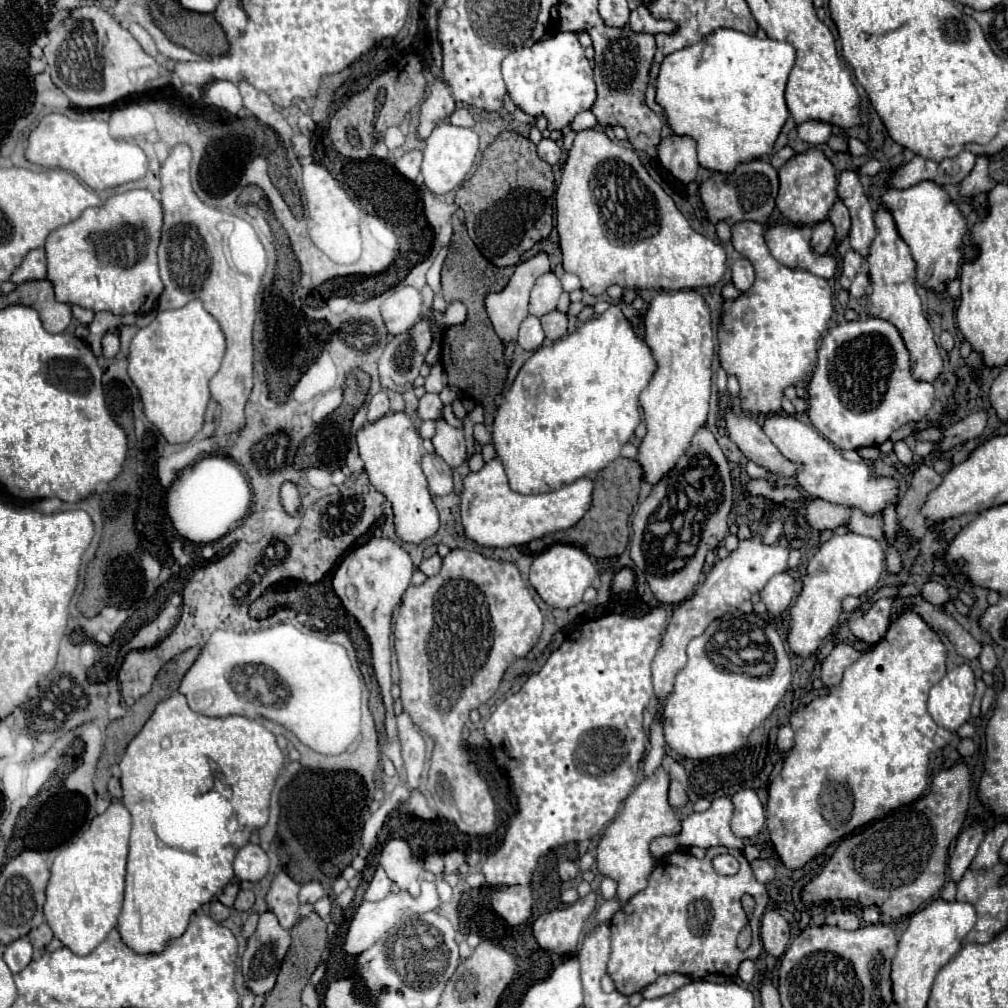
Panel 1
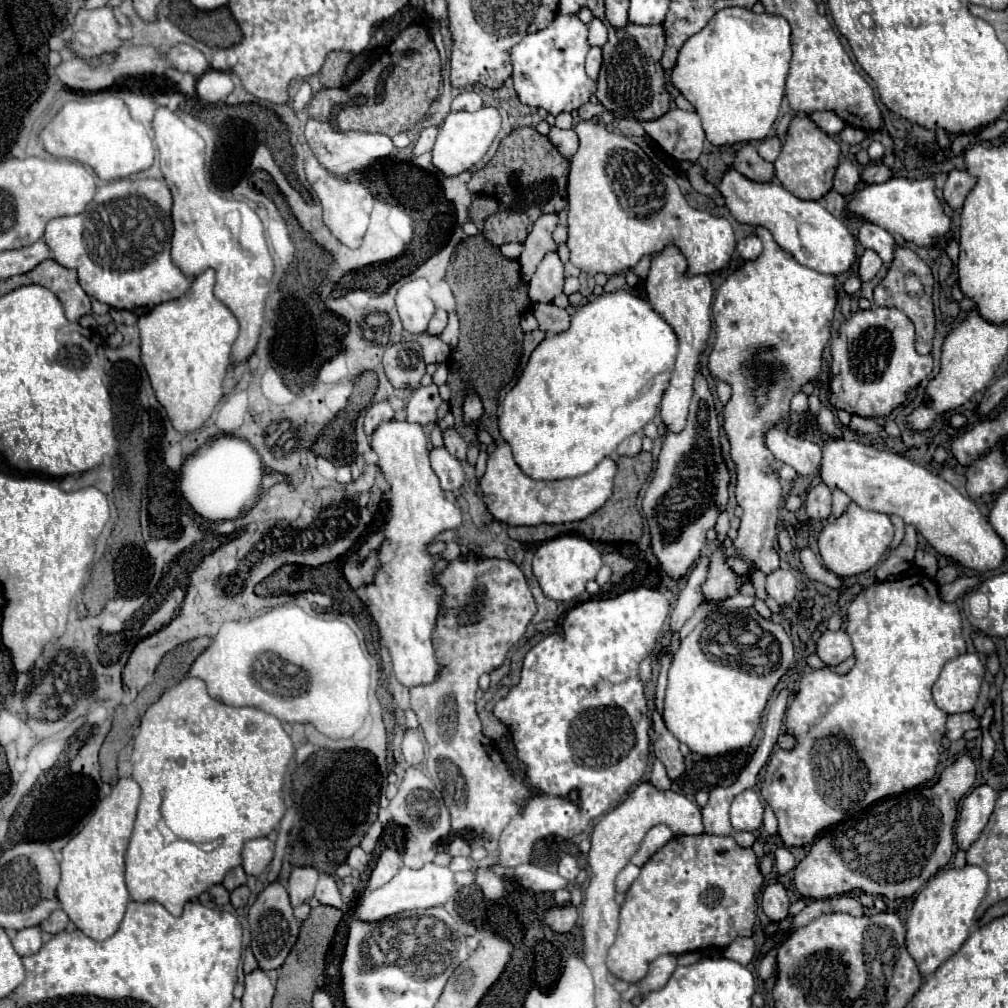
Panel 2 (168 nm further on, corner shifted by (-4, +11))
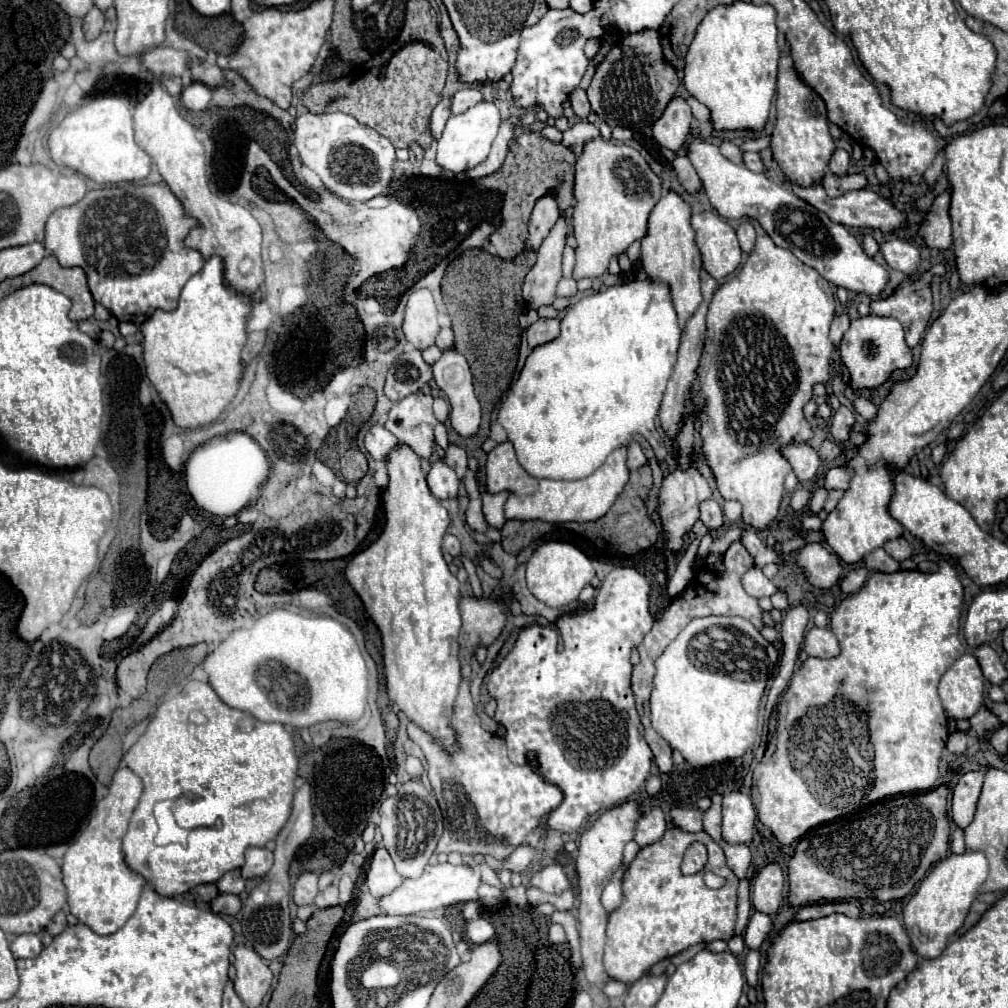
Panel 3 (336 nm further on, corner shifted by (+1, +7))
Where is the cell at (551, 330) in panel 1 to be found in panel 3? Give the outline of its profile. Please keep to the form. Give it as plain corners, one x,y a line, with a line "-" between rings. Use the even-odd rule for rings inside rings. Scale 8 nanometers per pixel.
539,318
535,324
531,324
527,328
527,340
529,340
529,346
535,348
535,346
541,346
545,342
551,342
559,336
561,328
559,328
559,318

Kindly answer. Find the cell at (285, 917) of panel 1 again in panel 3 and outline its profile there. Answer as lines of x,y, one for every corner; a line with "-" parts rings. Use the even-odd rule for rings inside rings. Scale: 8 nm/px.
305,872
297,878
295,886
293,886
293,902
297,906
307,906
313,904
313,898
317,894
317,874
313,872

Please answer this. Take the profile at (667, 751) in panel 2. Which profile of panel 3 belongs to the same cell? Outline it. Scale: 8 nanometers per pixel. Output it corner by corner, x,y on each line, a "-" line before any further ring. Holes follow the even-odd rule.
733,542
731,548
723,554
723,560
725,560
725,572
723,574
711,574
711,572
703,572
699,574
689,586
687,590
675,598
675,602
665,610
663,618
655,622
653,630
643,638
643,642
639,644
639,656
641,656
641,662
633,668
633,678
631,678
631,684
633,684
633,694
635,694
635,702
637,702
637,710
639,710
639,716
641,716
641,724
645,726
645,740
649,744
649,748
653,750
653,756
655,756
655,764
659,766
661,772
671,772
673,768
673,760
671,760
671,746
651,728
651,722
649,722
649,696
651,696
651,690
653,690
653,676
655,676
655,660
657,656
661,656
661,652
679,636
679,632
689,624
689,620
693,616
741,616
745,620
749,620
755,628
761,630
763,626
763,610
757,606
757,600
751,598
743,586
741,586
741,576
753,566
753,558
749,556
749,552
743,548
741,542

